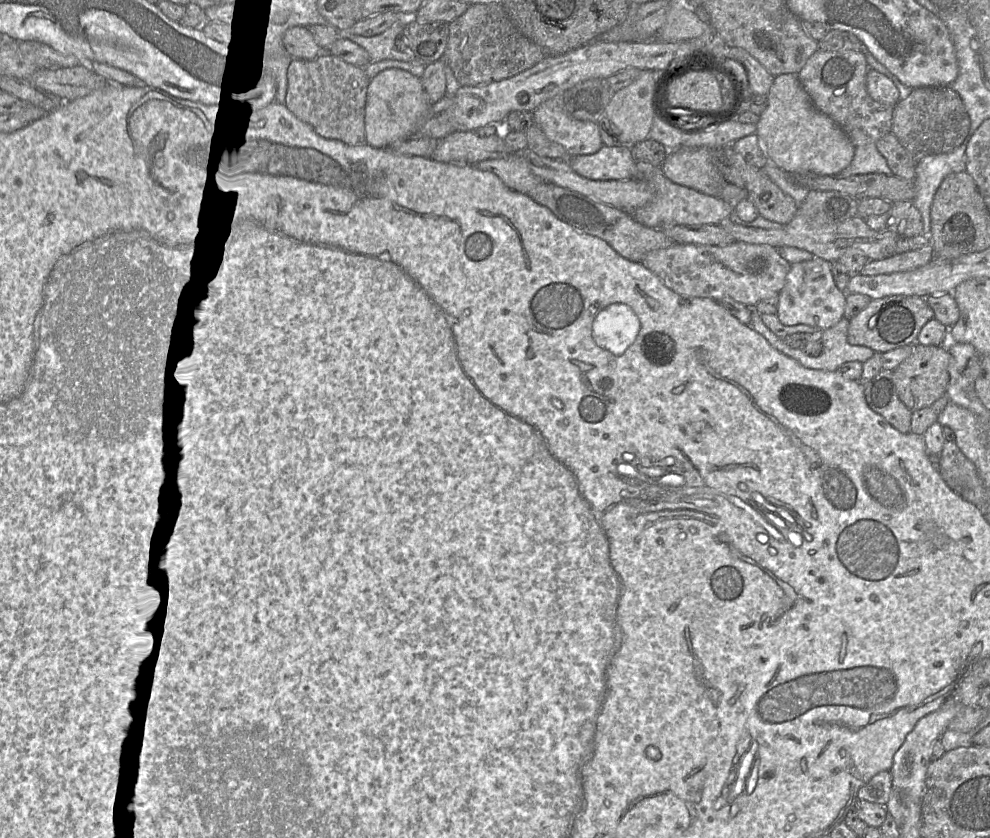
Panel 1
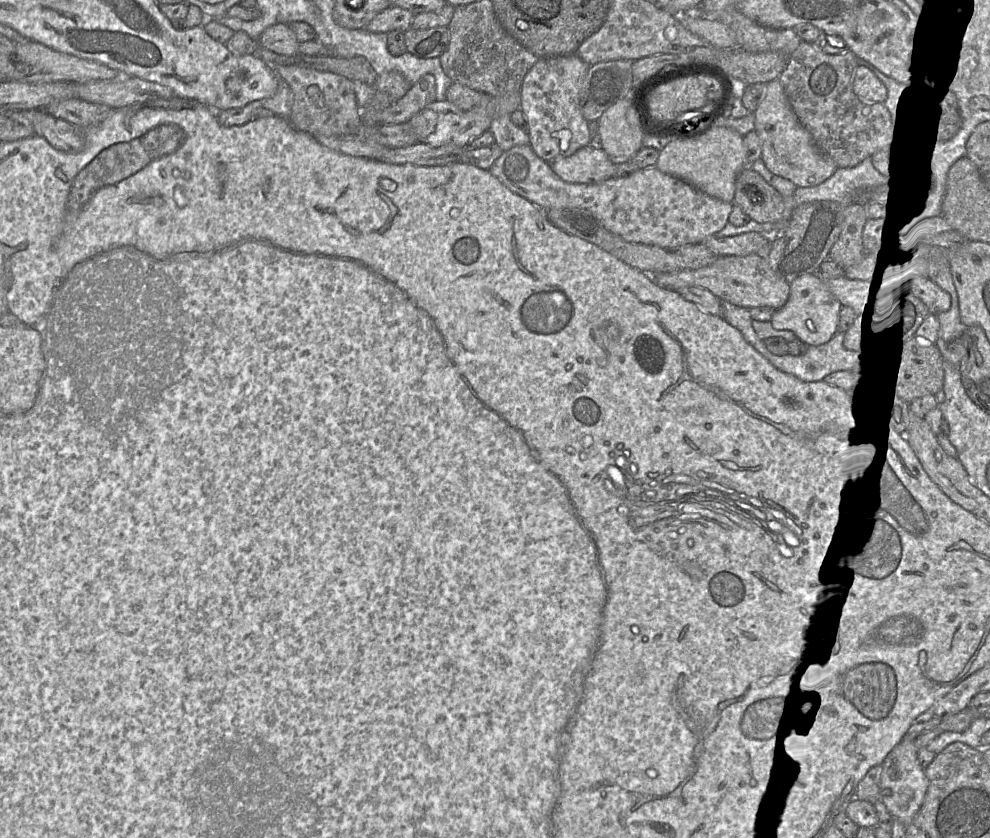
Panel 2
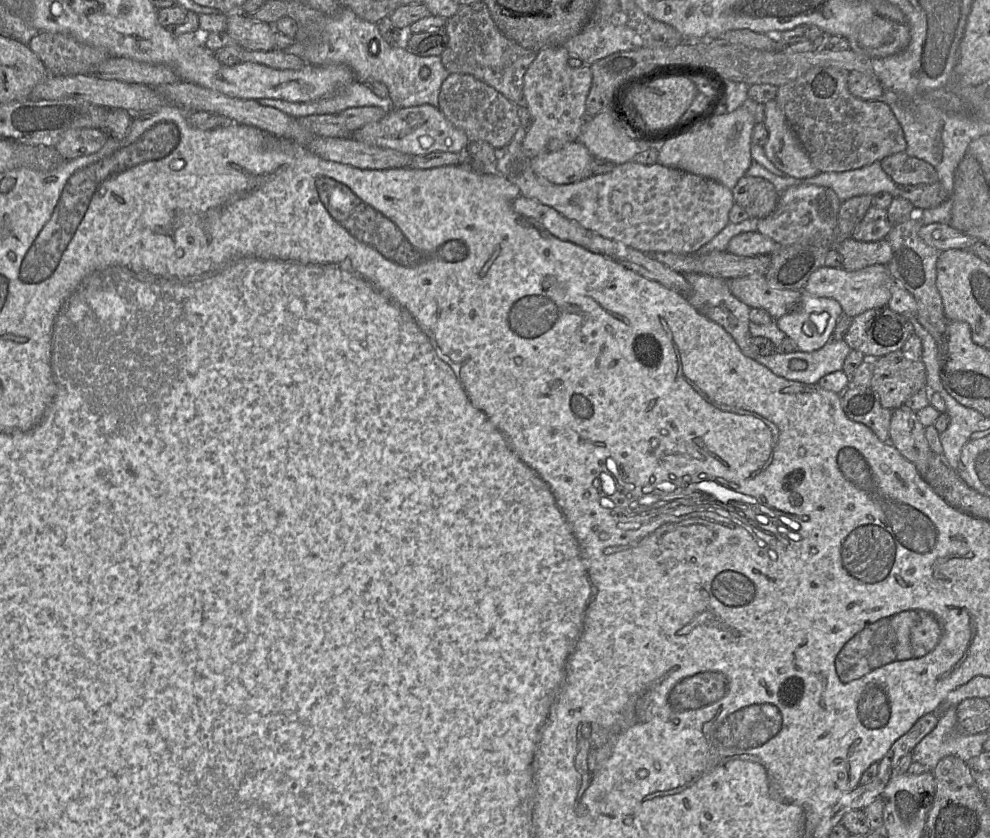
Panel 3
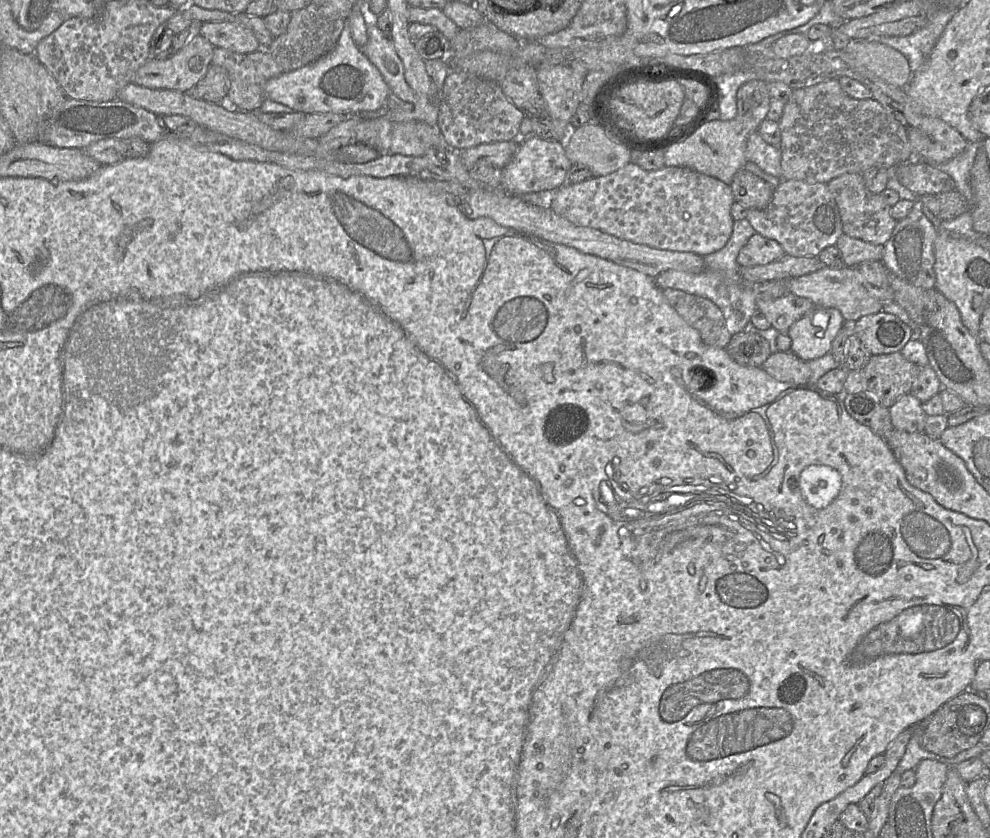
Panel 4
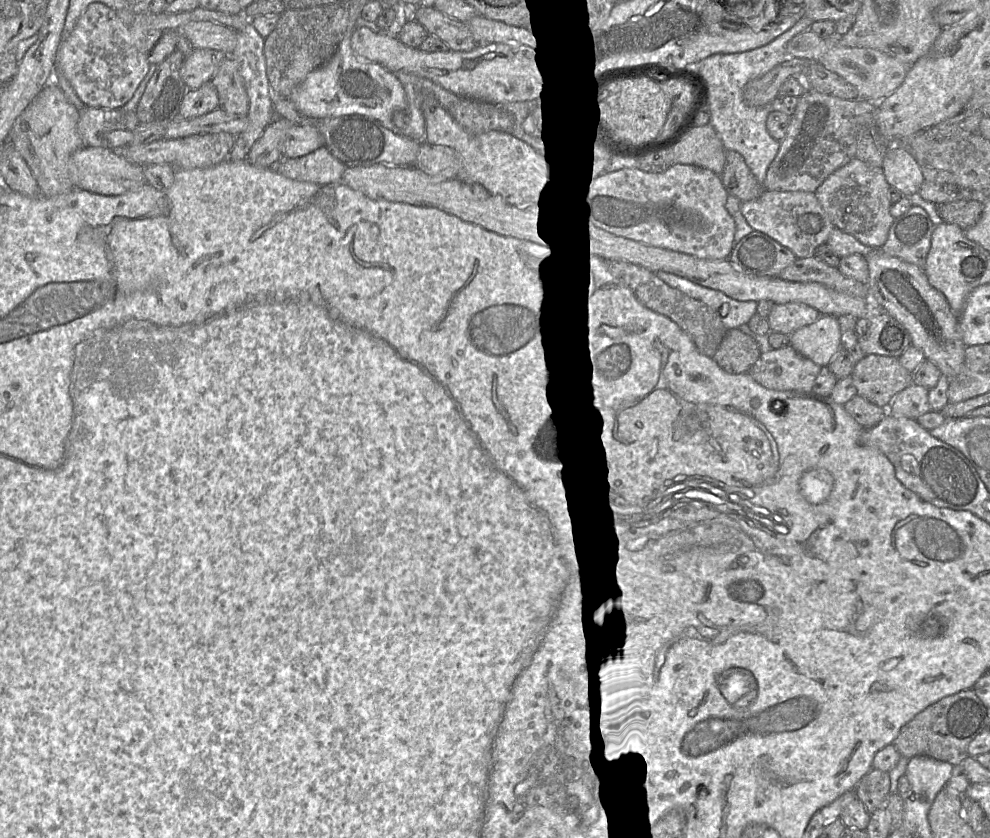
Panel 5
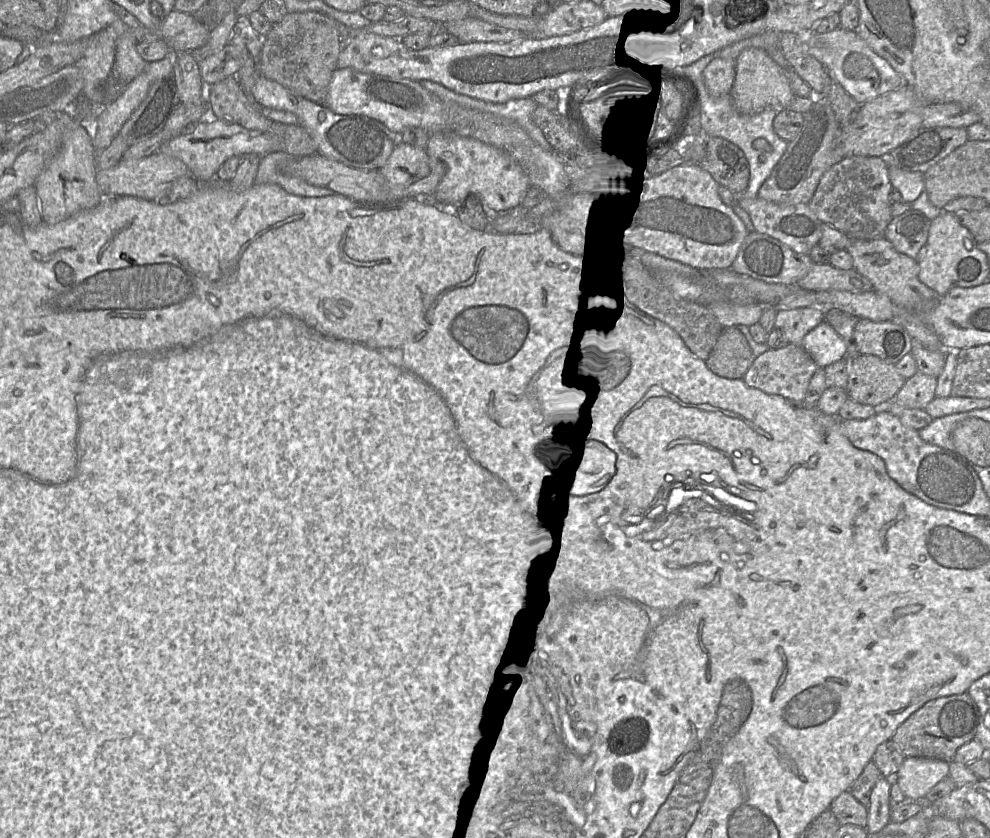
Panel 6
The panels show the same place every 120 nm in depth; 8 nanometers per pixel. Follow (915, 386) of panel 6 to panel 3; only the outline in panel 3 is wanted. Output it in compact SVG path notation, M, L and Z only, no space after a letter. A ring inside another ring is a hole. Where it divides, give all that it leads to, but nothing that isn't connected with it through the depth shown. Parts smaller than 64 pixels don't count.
M903 405L892 411L890 441L901 455L913 463L921 476L934 454L925 436L925 427L916 412Z

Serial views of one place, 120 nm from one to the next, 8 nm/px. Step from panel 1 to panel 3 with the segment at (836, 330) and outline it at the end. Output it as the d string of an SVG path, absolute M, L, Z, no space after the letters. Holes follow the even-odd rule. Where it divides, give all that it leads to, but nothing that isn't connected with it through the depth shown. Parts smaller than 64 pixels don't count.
M831 339L822 348L813 352L796 351L792 353L775 352L768 356L755 356L755 361L775 375L787 380L798 381L805 384L816 384L825 375L842 370L844 361L851 348L844 340Z

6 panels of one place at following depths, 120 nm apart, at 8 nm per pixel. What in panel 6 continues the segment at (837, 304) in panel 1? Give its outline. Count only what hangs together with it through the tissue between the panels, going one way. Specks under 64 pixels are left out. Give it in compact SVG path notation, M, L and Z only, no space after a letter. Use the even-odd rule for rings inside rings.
M824 320L805 335L801 347L821 368L833 364L846 356L846 345L842 338Z

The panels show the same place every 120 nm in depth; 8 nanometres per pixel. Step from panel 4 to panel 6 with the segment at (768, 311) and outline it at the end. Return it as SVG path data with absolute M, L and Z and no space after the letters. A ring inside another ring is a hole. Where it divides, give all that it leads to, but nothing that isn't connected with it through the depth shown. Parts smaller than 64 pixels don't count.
M822 308L778 309L775 328L783 332L790 344L801 346L805 335L823 322Z

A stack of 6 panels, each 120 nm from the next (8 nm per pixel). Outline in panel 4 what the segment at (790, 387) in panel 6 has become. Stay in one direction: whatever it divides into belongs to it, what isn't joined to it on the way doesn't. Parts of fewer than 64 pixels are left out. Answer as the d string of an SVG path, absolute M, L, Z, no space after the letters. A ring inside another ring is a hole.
M791 351L771 353L761 367L777 381L809 385L811 370L807 361L801 360Z

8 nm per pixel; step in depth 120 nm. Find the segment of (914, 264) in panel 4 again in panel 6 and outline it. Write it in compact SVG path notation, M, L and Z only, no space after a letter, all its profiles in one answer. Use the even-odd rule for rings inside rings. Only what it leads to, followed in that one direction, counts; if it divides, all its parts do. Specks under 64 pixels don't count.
M910 209L892 218L884 237L894 249L916 260L919 251L926 244L931 220L921 211Z

